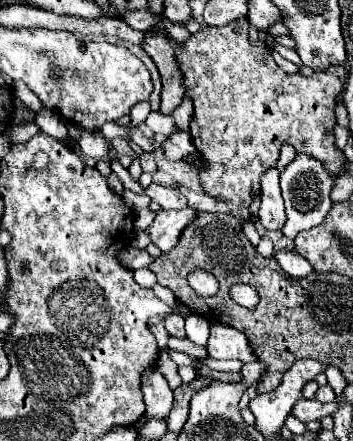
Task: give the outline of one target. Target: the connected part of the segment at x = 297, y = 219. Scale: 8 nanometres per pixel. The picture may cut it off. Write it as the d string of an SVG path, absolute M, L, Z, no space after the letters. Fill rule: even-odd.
M297 154L297 158L285 170L281 170L279 184L281 184L281 194L285 200L285 214L287 214L287 222L283 226L285 236L295 238L297 232L313 228L325 220L327 212L333 206L329 194L335 186L335 178L331 178L331 172L327 172L325 164L319 164L319 160L311 156Z

